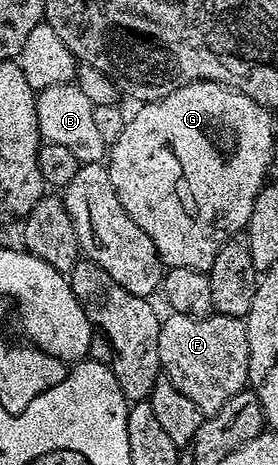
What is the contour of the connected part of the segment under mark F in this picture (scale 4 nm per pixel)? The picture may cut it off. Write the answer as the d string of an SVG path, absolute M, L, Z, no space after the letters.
M168 312L159 322L159 368L162 376L186 395L204 415L221 411L225 403L248 388L249 339L242 317L215 313L209 317L190 317Z

